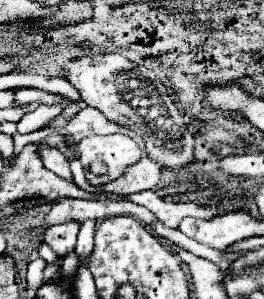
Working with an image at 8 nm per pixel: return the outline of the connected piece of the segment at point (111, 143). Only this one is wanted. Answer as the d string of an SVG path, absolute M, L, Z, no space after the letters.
M107 135L107 137L85 137L77 145L79 161L85 169L89 169L89 163L93 159L103 159L109 167L107 179L101 179L101 183L109 183L121 177L121 173L127 169L127 165L137 163L141 159L141 149L137 143L127 135Z

